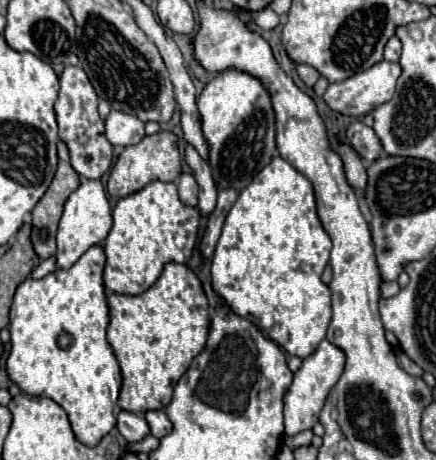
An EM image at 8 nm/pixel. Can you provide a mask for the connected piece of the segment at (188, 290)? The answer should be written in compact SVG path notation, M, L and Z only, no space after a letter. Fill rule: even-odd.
M167 263L163 267L161 277L141 295L117 295L111 293L107 297L109 307L109 327L107 327L107 341L121 365L123 385L119 391L117 405L131 413L147 413L151 409L165 409L171 401L173 387L179 377L187 371L191 361L203 351L207 333L209 333L209 311L207 311L207 297L203 293L201 281L197 275L181 263Z

